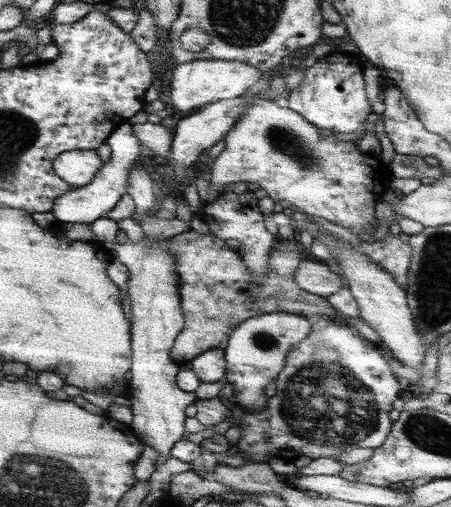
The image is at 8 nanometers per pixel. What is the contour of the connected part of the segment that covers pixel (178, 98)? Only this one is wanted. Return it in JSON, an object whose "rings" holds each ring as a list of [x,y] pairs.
{"rings":[[[209,59],[178,64],[171,81],[171,104],[177,110],[189,112],[218,100],[241,97],[247,90],[251,90],[261,74],[253,65],[241,61]]]}

